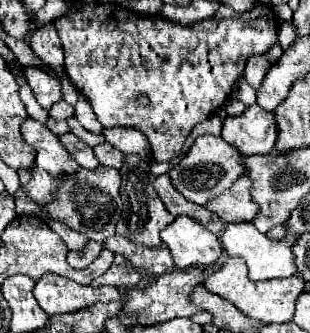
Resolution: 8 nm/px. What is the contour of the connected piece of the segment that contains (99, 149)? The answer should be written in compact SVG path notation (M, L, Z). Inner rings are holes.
M106 142L94 146L94 154L96 154L96 158L98 158L98 162L102 166L112 166L112 168L120 168L122 166L122 156L124 154L120 150L116 150L114 146L106 144Z

